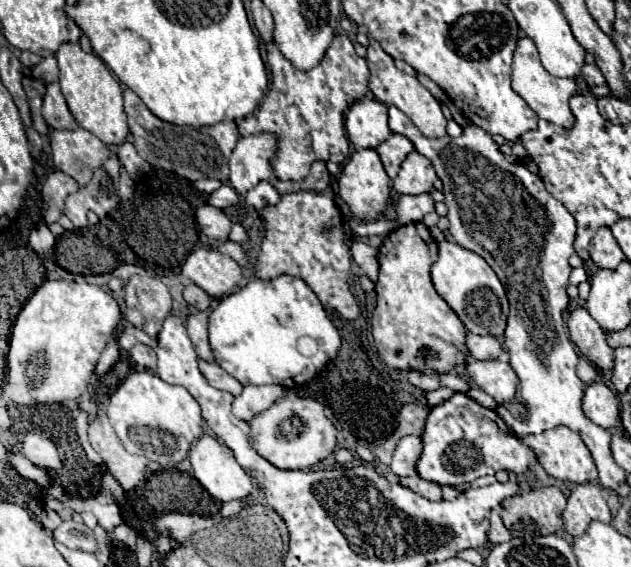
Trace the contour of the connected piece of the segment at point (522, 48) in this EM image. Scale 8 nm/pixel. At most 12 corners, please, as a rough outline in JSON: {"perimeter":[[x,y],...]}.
{"perimeter":[[518,40],[512,88],[538,118],[572,128],[576,80],[548,74],[534,42]]}

